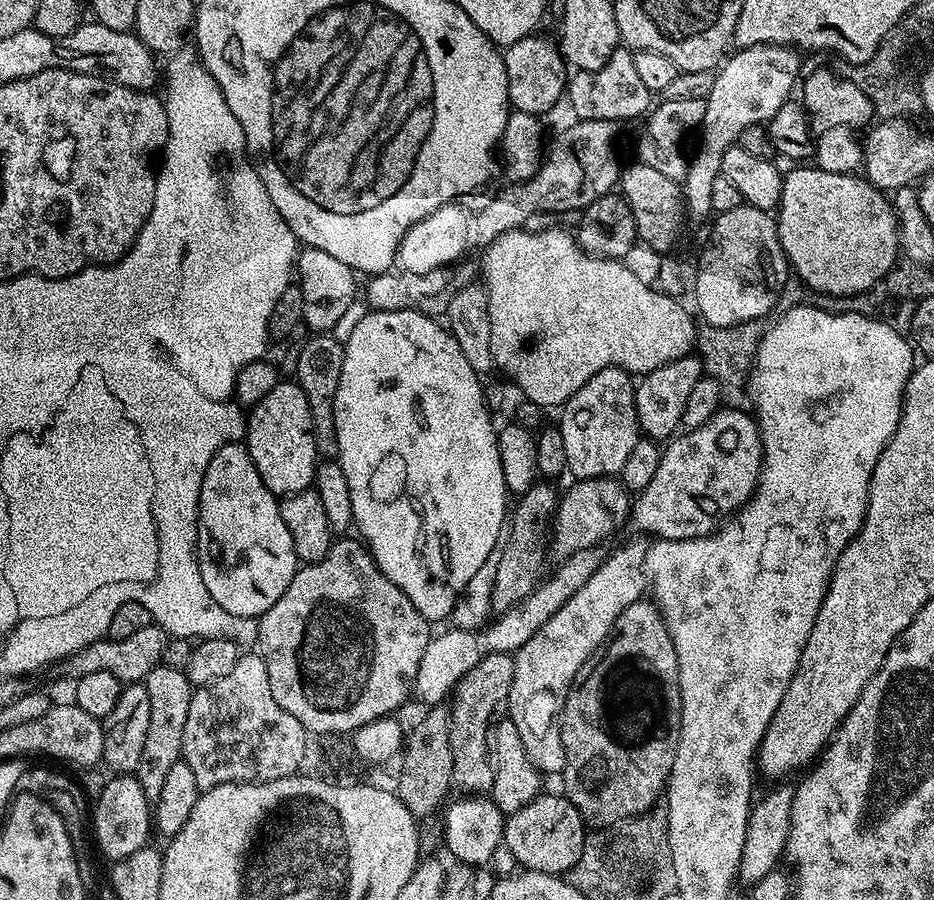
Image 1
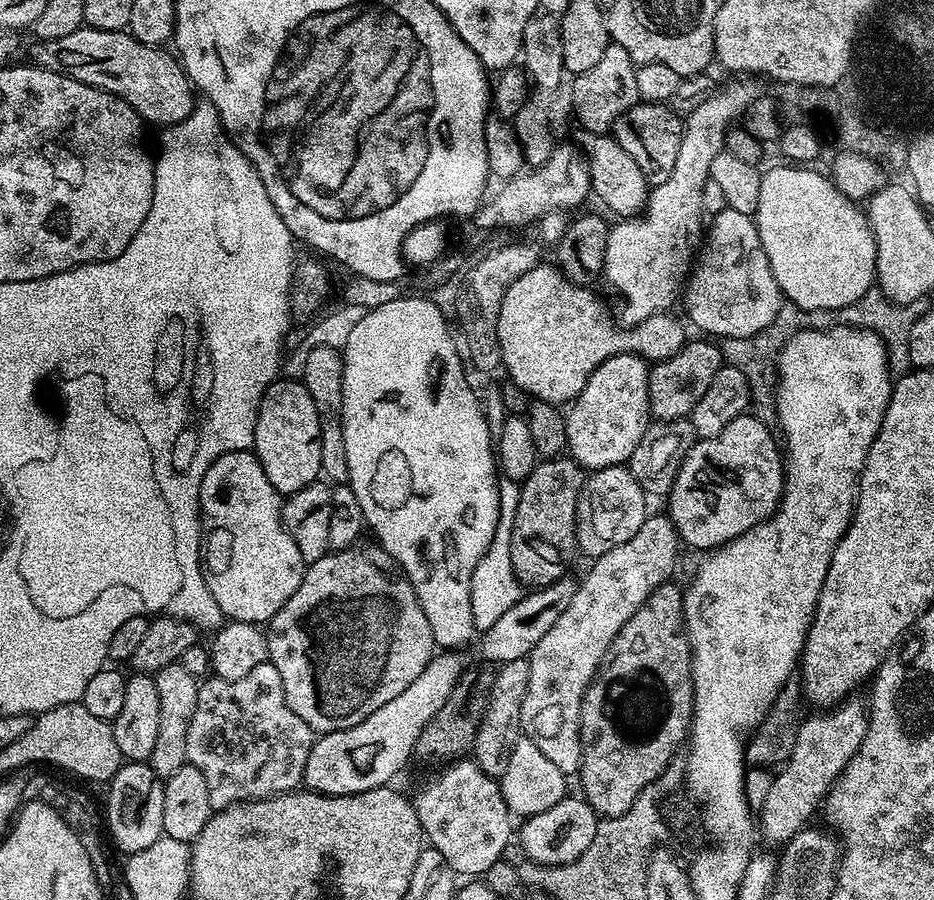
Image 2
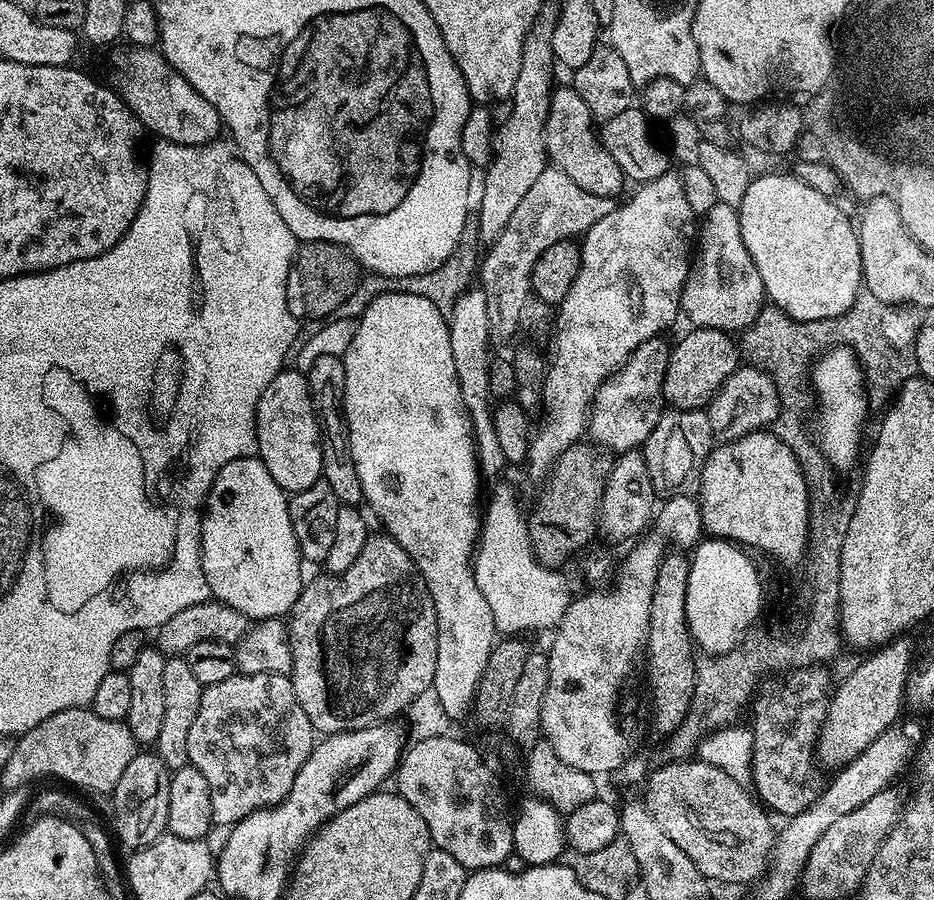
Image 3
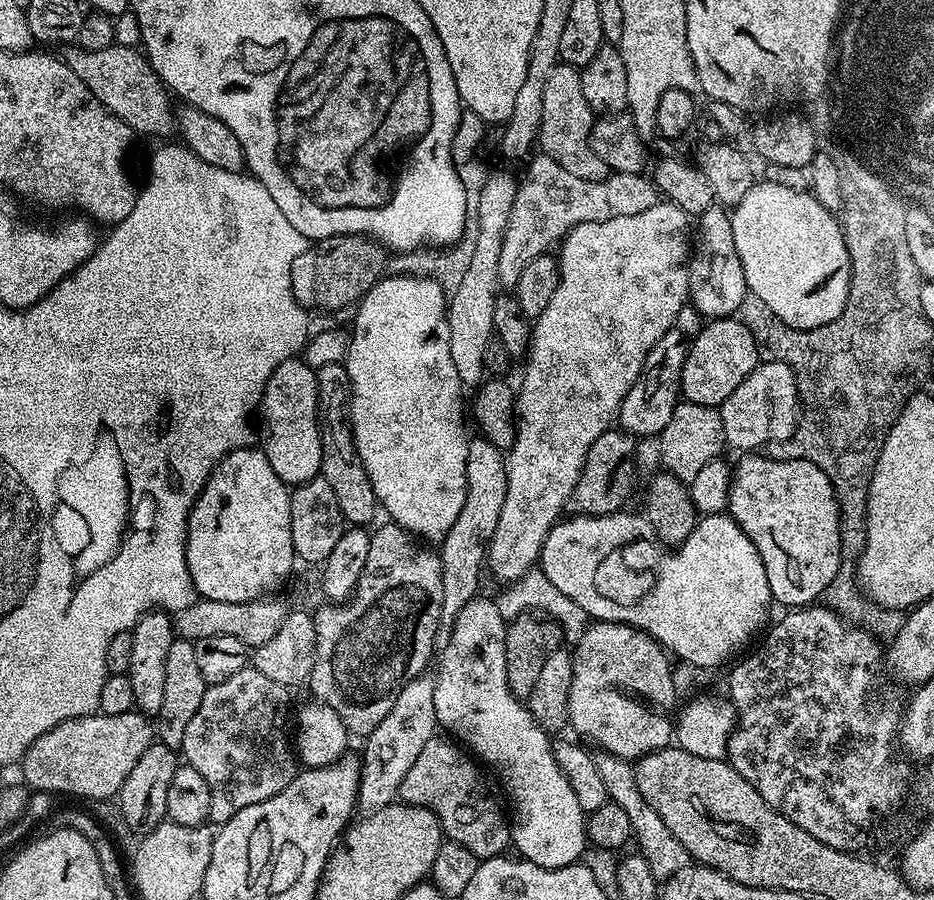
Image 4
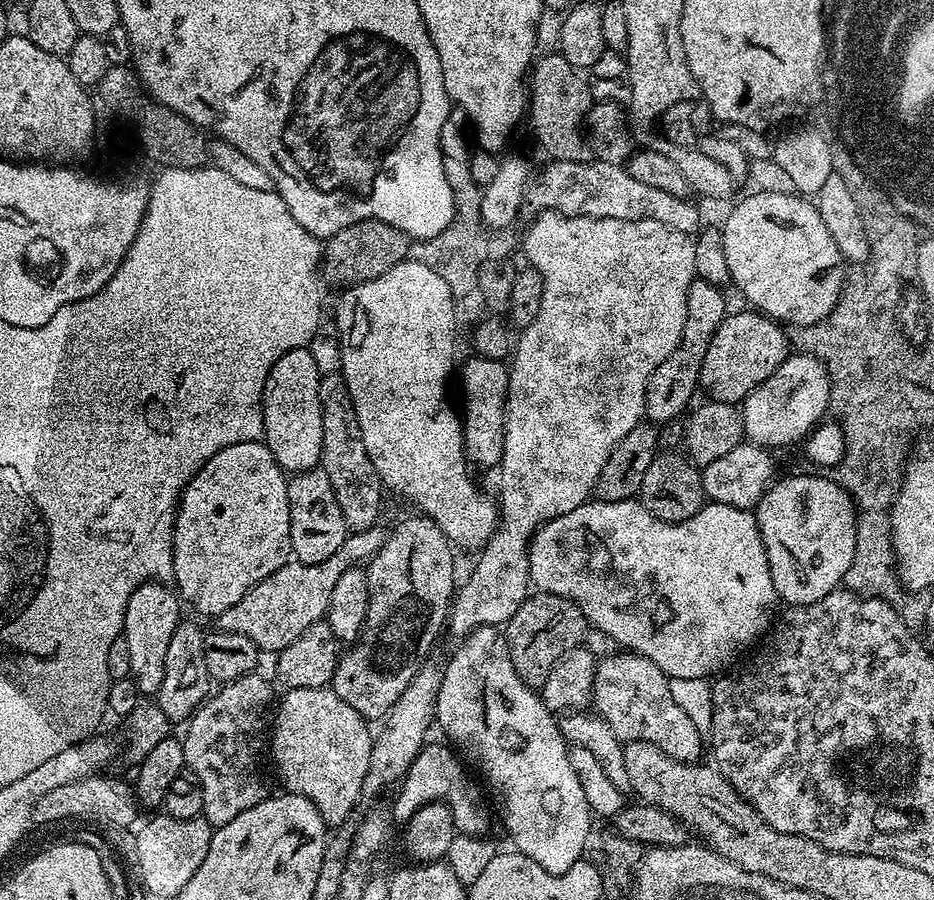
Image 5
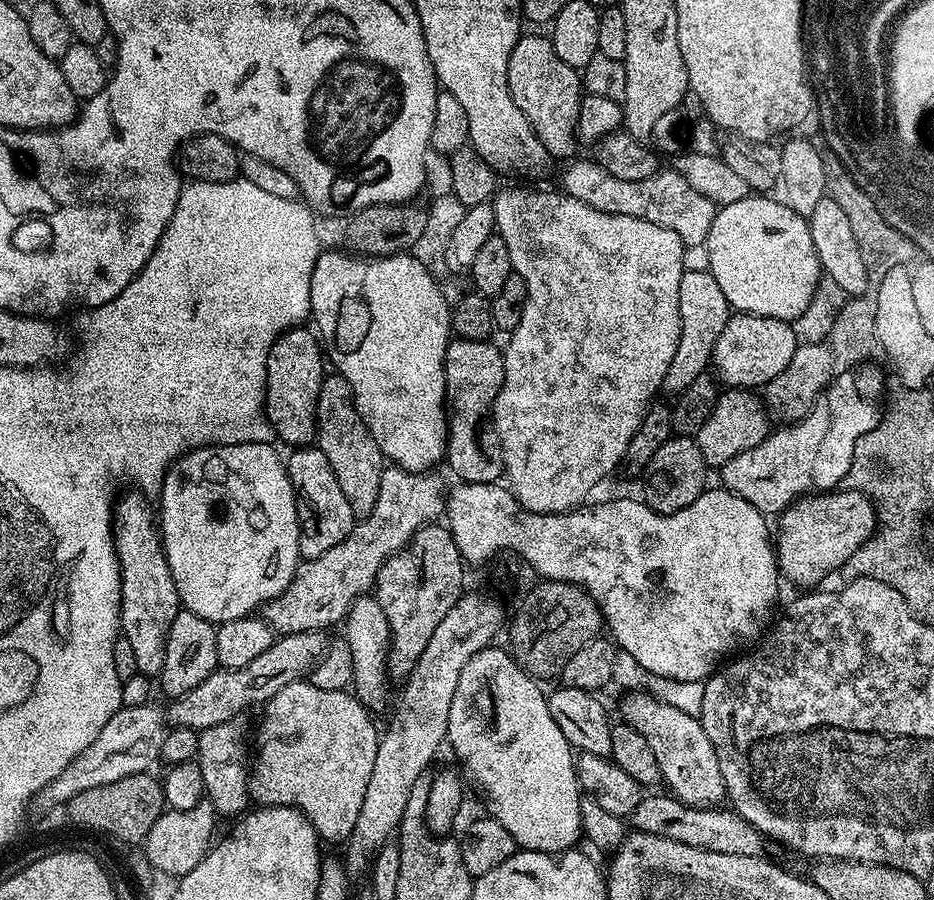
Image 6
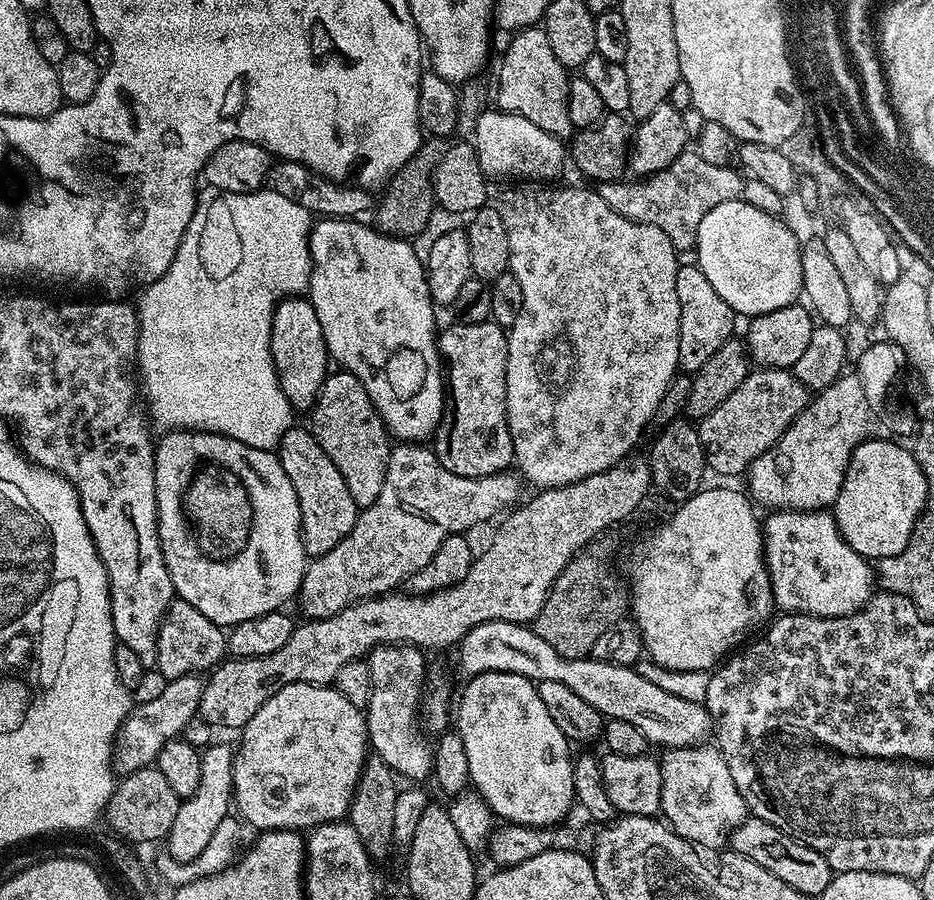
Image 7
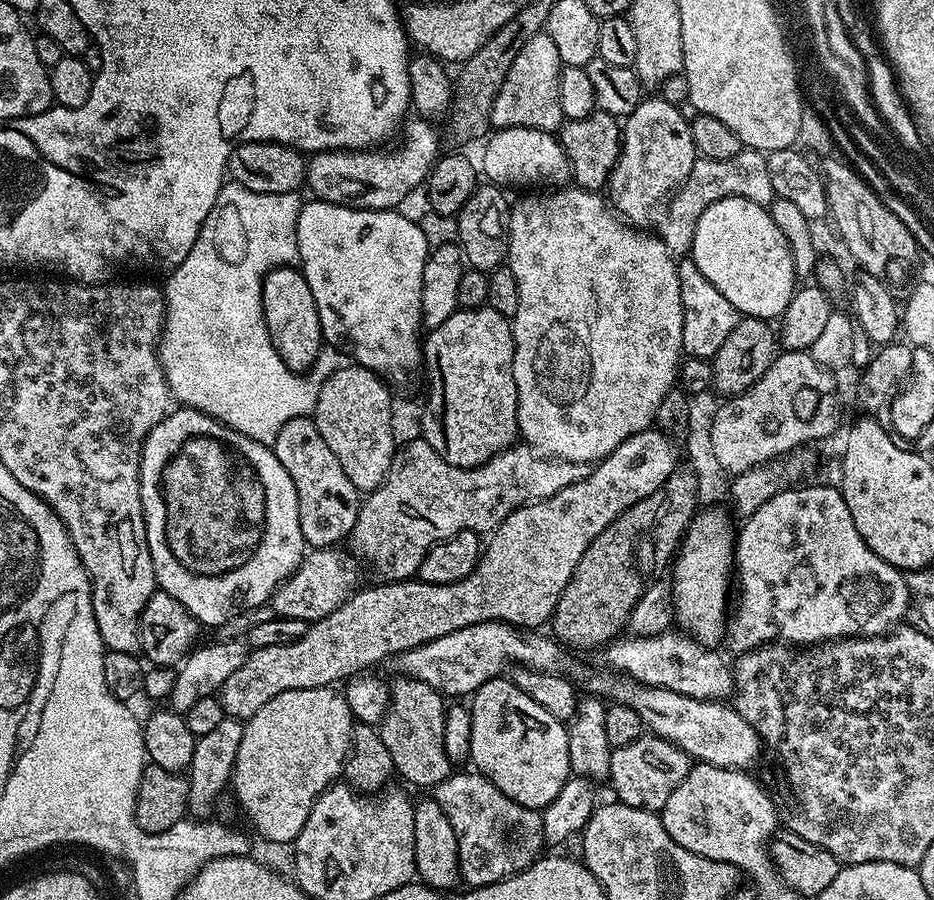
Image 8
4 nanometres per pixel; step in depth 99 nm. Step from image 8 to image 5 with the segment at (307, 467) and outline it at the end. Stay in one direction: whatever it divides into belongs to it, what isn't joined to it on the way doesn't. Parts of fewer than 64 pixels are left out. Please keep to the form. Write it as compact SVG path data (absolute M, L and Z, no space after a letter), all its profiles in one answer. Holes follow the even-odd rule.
M319 466L295 473L288 480L288 501L290 502L290 552L295 559L304 564L326 562L344 544L350 535L346 522L342 518L342 506L334 498L334 486L330 486L330 477Z

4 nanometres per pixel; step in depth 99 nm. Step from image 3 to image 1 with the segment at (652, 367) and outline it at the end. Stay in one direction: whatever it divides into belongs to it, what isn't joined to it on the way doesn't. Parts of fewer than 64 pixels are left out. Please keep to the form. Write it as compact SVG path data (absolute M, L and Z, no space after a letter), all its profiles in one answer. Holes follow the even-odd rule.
M603 368L582 390L578 390L562 406L564 412L558 421L562 434L562 446L566 446L567 471L573 472L576 480L593 480L599 476L615 477L626 466L626 458L630 450L634 450L636 443L642 439L638 414L636 413L636 384L629 373L620 368Z

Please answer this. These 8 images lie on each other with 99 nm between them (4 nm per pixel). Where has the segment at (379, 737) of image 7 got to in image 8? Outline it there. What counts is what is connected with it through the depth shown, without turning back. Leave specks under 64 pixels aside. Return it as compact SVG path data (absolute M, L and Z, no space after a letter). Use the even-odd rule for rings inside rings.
M396 678L396 681L391 681L390 691L388 693L388 712L385 713L383 720L380 721L378 727L380 730L380 737L382 742L386 742L386 750L390 750L390 758L392 759L392 767L404 780L409 780L412 784L417 784L420 788L427 788L427 790L432 790L436 785L443 782L450 773L453 771L454 764L453 761L446 758L444 753L444 747L442 746L442 730L444 729L444 710L446 707L446 700L441 693L436 692L430 686L426 686L426 682L421 680L414 680L411 678Z

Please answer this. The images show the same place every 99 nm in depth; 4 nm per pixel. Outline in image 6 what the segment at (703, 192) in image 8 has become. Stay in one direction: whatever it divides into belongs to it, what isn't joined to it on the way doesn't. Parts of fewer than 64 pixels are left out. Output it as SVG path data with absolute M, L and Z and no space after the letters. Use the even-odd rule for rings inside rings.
M576 158L564 172L559 187L568 196L573 196L583 204L594 206L594 210L602 210L606 214L622 214L642 218L646 222L654 222L654 226L666 226L666 230L674 230L689 249L696 248L708 239L708 231L718 211L682 174L675 170L661 170L650 178L642 178L642 182L626 182L622 178L614 178L610 170L606 170L595 159L580 160Z

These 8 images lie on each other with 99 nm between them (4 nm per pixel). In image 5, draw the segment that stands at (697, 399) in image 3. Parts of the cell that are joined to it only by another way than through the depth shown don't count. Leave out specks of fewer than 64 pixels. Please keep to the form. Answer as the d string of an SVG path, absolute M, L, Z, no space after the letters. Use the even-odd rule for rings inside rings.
M747 310L748 312L736 312L725 315L723 322L718 326L714 338L710 338L710 346L706 349L706 358L702 358L702 370L700 371L699 387L705 392L705 397L711 398L717 404L739 405L749 394L790 354L790 340L785 329L772 317L764 315L759 310Z

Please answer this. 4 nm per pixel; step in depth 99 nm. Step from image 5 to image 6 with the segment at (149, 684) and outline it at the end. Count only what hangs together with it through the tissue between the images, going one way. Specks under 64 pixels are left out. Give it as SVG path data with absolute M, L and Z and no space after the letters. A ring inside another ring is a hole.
M132 490L129 496L123 496L121 495L114 504L114 543L116 545L116 557L120 563L120 632L128 639L131 648L134 649L134 662L136 663L137 673L141 676L156 678L159 677L162 666L164 665L164 659L166 658L166 638L168 637L168 631L174 622L174 618L182 611L182 605L178 598L178 590L174 586L174 578L170 574L168 560L164 557L164 545L158 531L157 521L154 519L153 509L152 512L148 509L148 504L144 501L147 499L139 491Z

